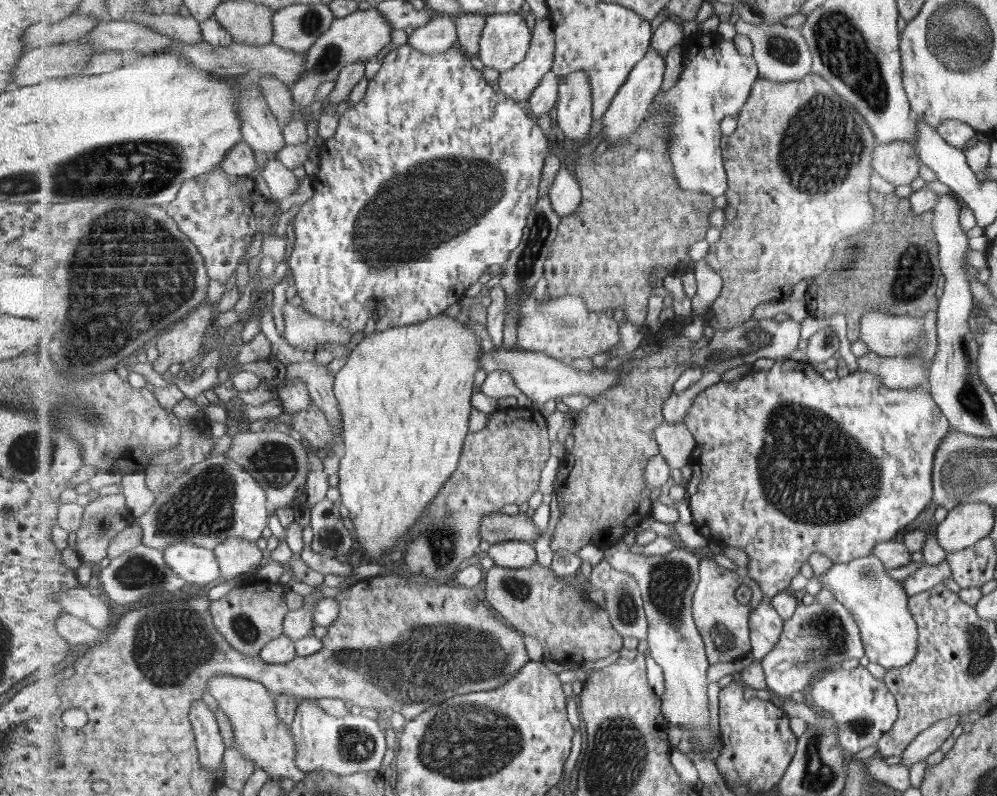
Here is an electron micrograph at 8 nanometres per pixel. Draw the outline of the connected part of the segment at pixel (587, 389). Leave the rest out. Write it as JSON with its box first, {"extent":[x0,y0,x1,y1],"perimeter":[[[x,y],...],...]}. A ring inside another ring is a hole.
{"extent":[479,348,622,409],"perimeter":[[[496,348],[494,352],[481,352],[479,356],[479,366],[487,374],[495,370],[509,372],[517,386],[532,400],[533,408],[543,409],[543,404],[549,400],[555,400],[557,396],[573,396],[573,394],[583,394],[590,398],[603,394],[613,388],[615,384],[621,384],[622,378],[616,370],[594,370],[594,372],[579,372],[567,360],[559,360],[551,357],[545,352],[523,351],[518,352],[507,348]]]}

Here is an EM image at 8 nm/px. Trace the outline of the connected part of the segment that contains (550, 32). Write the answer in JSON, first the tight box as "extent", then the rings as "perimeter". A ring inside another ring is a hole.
{"extent":[497,18,557,104],"perimeter":[[[549,18],[535,20],[533,39],[530,52],[526,59],[500,73],[497,87],[507,97],[523,104],[529,101],[541,78],[553,70],[555,49],[557,49],[557,34]]]}

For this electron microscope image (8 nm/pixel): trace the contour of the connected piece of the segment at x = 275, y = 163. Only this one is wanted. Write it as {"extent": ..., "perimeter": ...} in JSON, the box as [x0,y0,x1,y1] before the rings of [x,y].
{"extent":[261,159,301,203],"perimeter":[[[279,159],[267,161],[261,169],[262,178],[268,185],[272,198],[278,203],[297,192],[301,181]]]}

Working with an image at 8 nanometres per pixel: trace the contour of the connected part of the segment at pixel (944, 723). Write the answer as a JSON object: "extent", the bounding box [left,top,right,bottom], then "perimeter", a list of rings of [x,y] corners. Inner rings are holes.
{"extent":[898,715,960,768],"perimeter":[[[955,715],[939,720],[938,723],[915,736],[913,742],[899,756],[898,764],[910,768],[914,762],[925,760],[928,754],[939,749],[941,743],[951,735],[951,730],[956,727],[959,717],[960,715]]]}

